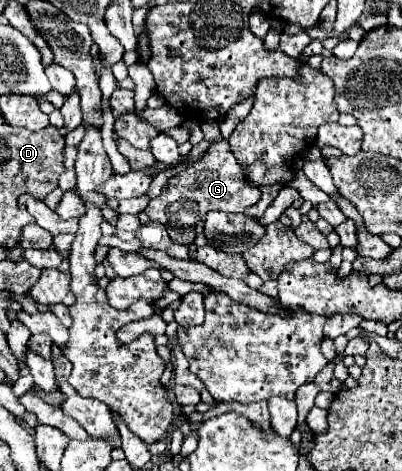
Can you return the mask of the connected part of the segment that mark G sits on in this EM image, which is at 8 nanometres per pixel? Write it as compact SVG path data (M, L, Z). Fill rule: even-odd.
M205 120L205 122L201 122L201 130L203 130L205 138L209 142L213 142L211 148L207 150L207 154L201 160L187 166L185 176L181 176L181 170L175 172L167 180L167 192L161 194L159 198L153 198L149 202L149 206L145 208L145 214L149 216L149 220L163 224L167 228L171 240L181 246L189 246L195 240L195 236L203 232L207 212L223 210L223 212L231 212L231 214L249 216L247 208L257 204L261 198L259 188L251 186L243 178L241 168L237 166L237 160L229 150L227 140L219 132L219 124L215 120L213 122Z

